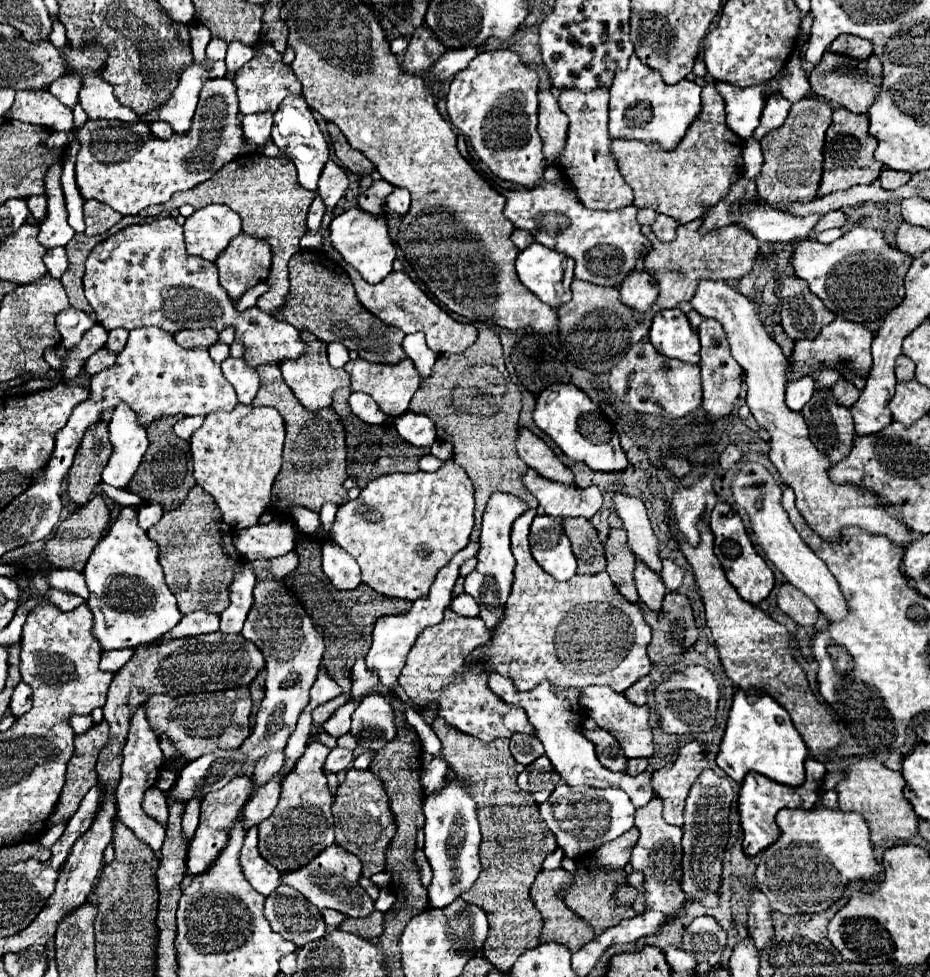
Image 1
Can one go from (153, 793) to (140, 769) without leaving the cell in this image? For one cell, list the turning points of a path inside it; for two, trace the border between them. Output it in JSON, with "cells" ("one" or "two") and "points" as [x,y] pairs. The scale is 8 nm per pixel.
{"cells":"two","points":[[154,787],[146,791],[142,807],[151,818],[166,825]]}

